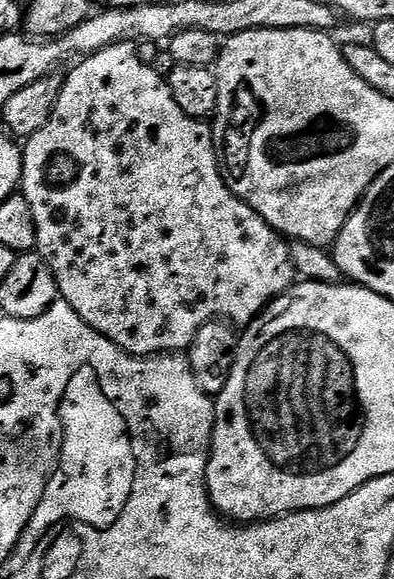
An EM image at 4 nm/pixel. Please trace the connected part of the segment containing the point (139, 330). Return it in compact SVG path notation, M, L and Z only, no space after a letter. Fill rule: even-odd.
M119 41L116 45L105 47L101 51L84 56L83 61L70 74L66 74L63 82L63 90L57 99L57 107L53 111L53 115L49 119L49 123L45 123L45 127L41 127L41 131L37 131L32 137L26 138L23 150L23 180L21 182L21 195L29 203L29 207L33 207L33 223L35 224L35 249L43 256L45 263L49 263L49 267L53 271L53 279L57 279L57 287L62 300L69 303L69 307L73 307L73 311L77 311L77 315L81 315L81 319L85 319L85 323L89 323L89 327L93 327L93 331L97 331L101 335L105 335L105 339L109 339L116 345L118 349L124 349L125 352L131 354L132 357L149 357L152 355L171 355L176 351L190 350L193 339L197 335L197 331L201 331L201 327L210 321L224 320L235 327L246 327L266 309L267 304L276 301L282 293L286 293L292 285L296 284L297 274L295 267L291 262L290 244L280 234L272 229L269 223L265 223L265 219L261 219L261 215L257 215L250 209L244 201L238 197L235 192L227 185L227 181L223 177L223 171L219 167L219 155L215 151L215 135L212 126L206 120L190 117L185 115L185 111L181 111L181 107L177 107L177 99L173 99L173 91L167 85L167 78L162 77L154 70L153 65L141 63L136 46L129 41ZM58 153L64 153L67 157L72 157L79 164L79 174L75 177L72 185L67 185L64 189L51 189L51 185L47 182L47 164L54 159Z

